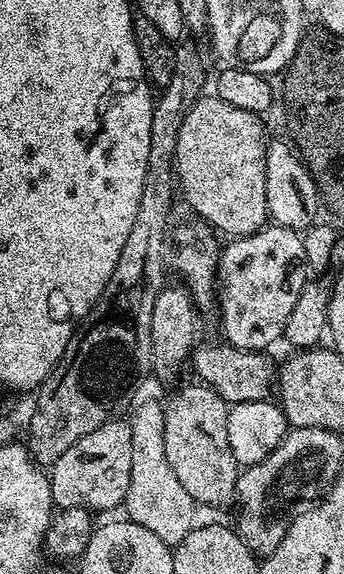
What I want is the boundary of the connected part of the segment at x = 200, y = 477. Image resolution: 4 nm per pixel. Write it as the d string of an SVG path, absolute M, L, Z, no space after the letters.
M195 384L182 386L164 405L166 459L170 459L170 467L174 467L174 475L178 475L182 487L186 487L186 495L190 495L197 506L233 504L236 501L236 480L240 477L241 470L230 451L228 434L230 406L209 385Z

